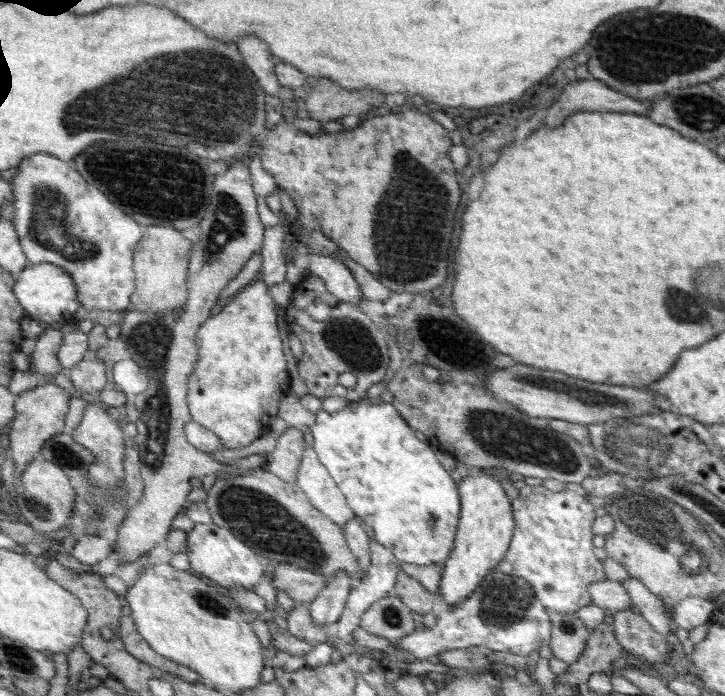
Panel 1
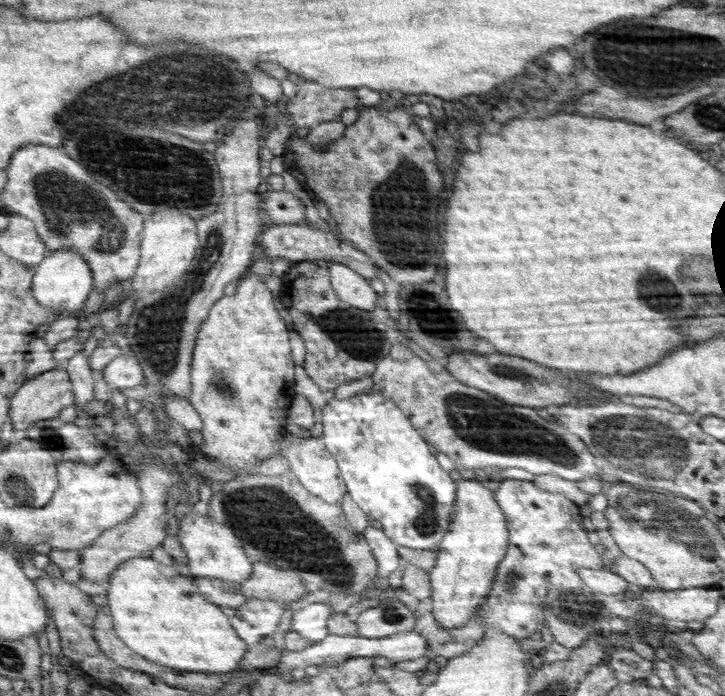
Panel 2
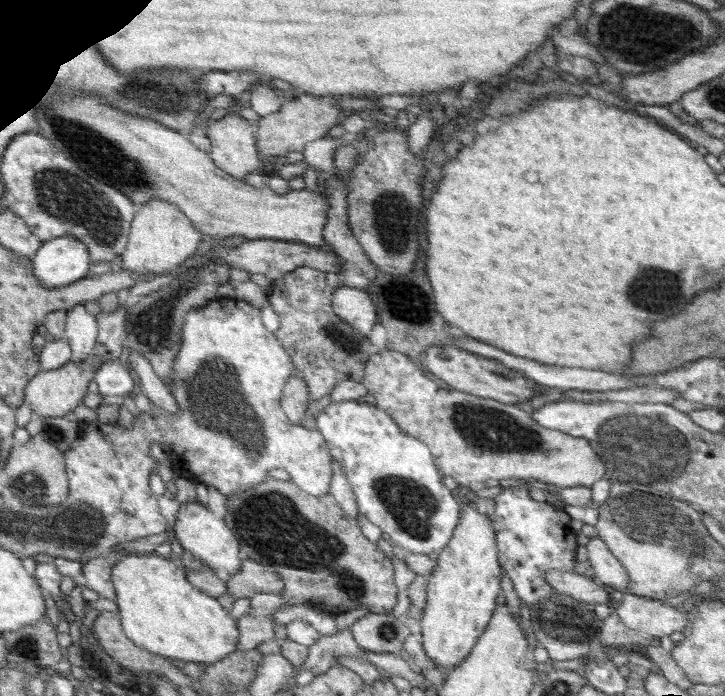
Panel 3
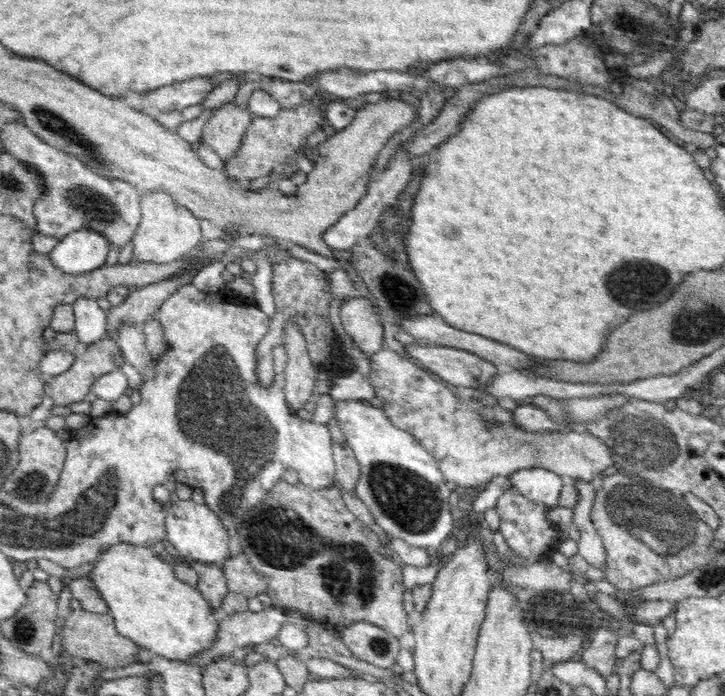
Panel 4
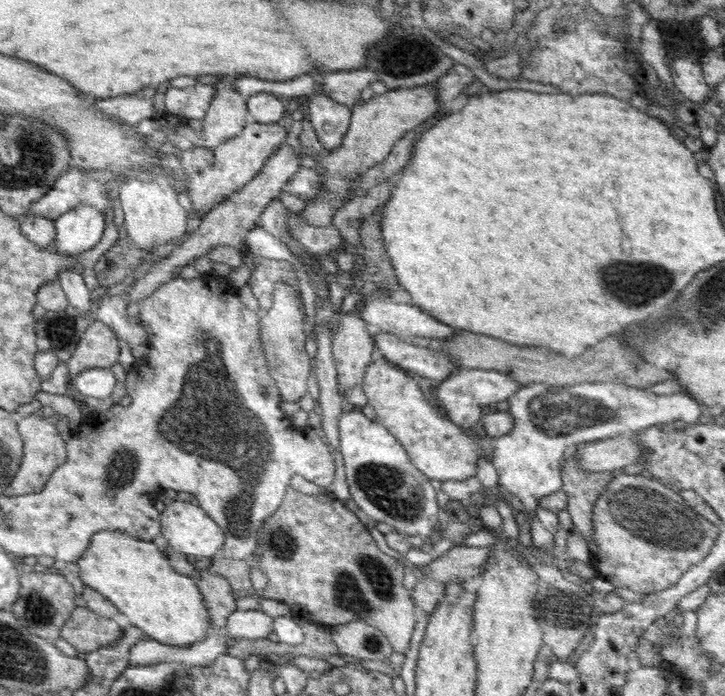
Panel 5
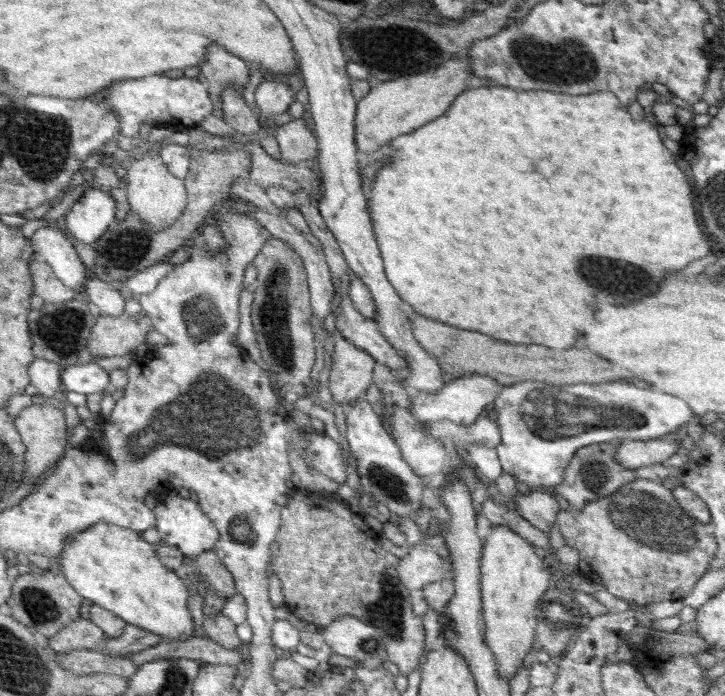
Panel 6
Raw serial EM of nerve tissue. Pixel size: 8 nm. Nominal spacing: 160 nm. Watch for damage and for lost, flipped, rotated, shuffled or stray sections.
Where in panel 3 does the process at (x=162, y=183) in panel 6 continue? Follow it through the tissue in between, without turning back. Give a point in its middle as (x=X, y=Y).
(x=161, y=240)

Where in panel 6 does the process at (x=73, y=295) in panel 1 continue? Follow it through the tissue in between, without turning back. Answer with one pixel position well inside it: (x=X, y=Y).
(x=91, y=217)

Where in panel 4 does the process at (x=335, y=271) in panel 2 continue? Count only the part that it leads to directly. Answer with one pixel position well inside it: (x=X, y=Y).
(x=361, y=324)

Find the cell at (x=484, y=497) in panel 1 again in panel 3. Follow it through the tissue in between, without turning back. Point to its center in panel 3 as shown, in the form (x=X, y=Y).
(x=463, y=590)

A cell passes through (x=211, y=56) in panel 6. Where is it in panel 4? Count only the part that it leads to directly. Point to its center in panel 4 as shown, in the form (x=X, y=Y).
(x=225, y=130)

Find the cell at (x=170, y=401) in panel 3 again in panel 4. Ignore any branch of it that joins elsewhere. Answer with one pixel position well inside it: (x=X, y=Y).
(x=130, y=337)

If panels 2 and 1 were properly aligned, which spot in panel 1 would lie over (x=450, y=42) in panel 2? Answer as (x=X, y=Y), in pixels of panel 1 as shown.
(x=470, y=51)

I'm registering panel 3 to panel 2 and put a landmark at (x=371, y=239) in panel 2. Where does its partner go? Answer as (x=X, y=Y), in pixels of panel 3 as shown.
(x=368, y=246)

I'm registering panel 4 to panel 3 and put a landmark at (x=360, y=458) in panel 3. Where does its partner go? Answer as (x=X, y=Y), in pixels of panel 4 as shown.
(x=366, y=458)

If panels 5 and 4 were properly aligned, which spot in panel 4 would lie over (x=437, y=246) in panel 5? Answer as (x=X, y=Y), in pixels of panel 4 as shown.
(x=438, y=247)

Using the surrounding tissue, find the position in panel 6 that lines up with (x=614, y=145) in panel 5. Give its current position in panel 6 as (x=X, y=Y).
(x=609, y=145)

